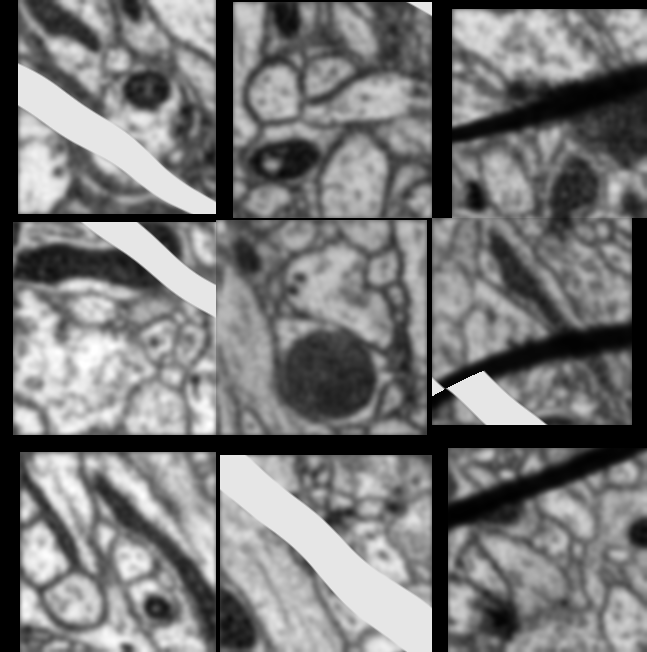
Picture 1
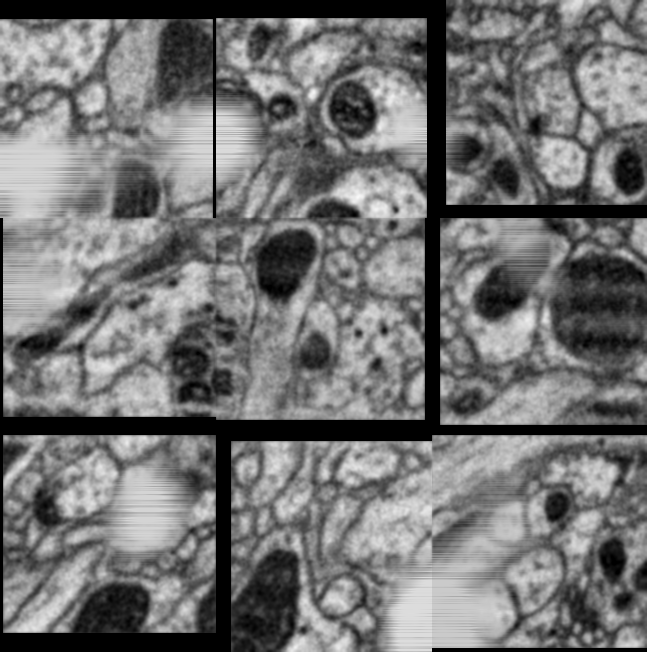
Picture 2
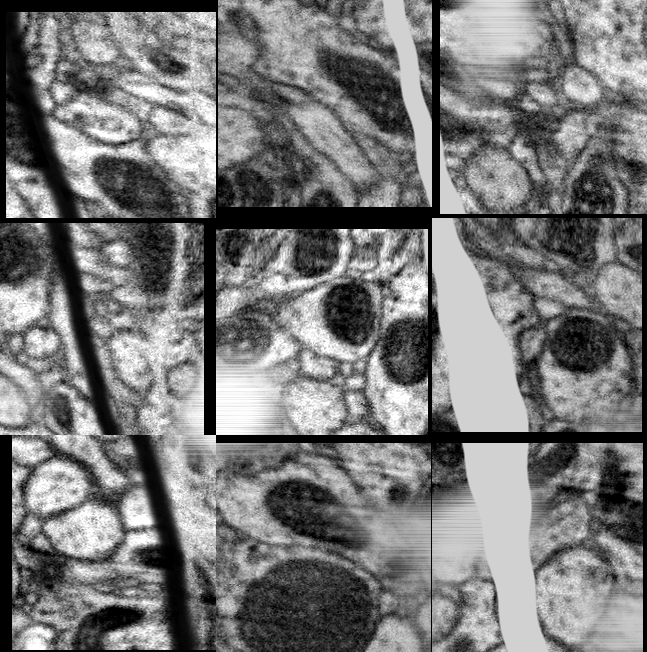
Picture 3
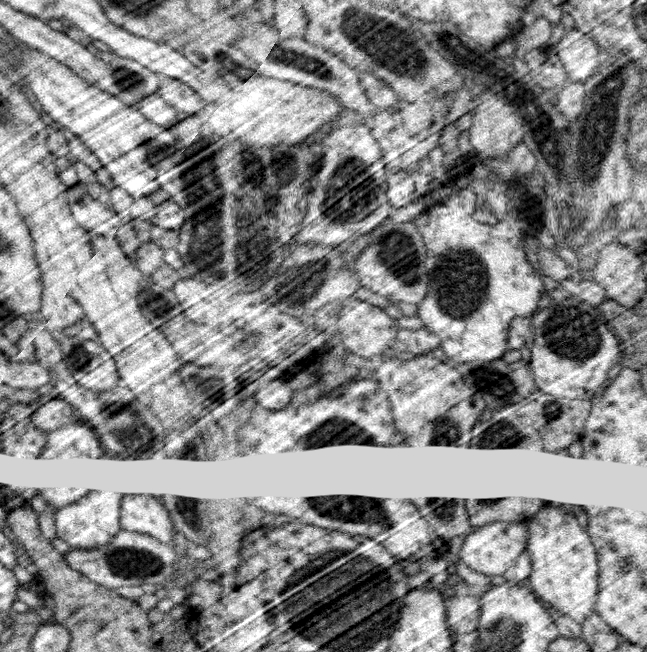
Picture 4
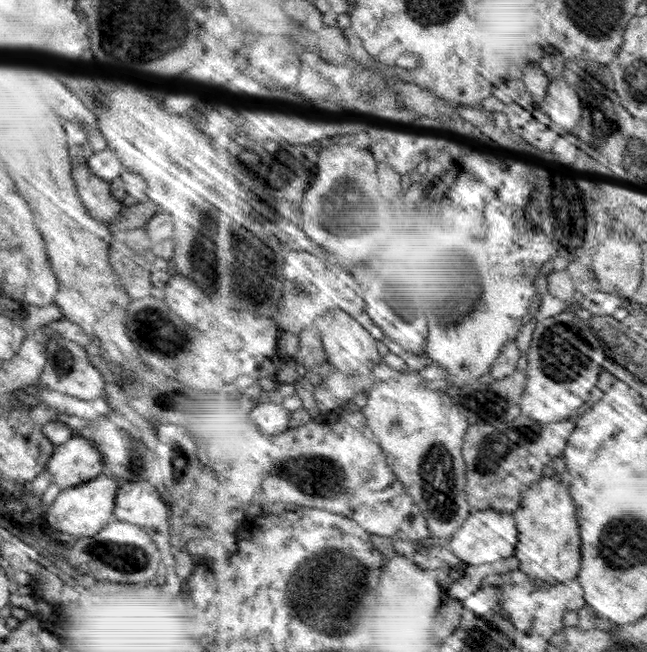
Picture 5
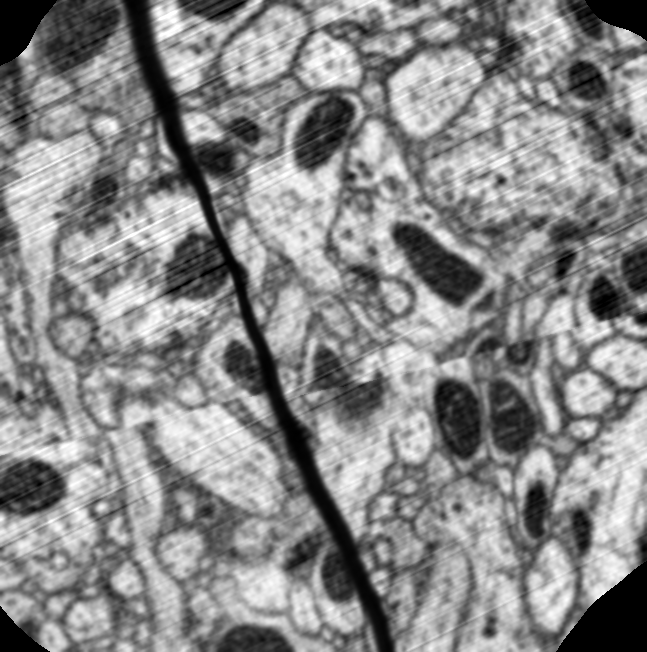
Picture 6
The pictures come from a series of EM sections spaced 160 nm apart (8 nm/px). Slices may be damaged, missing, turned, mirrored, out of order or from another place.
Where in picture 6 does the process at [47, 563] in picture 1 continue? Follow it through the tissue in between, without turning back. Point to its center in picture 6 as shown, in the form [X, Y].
[587, 393]

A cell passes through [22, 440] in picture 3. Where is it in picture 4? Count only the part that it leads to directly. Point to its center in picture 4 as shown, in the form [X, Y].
[52, 415]

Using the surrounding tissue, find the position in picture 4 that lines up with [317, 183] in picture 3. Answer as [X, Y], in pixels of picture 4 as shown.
[343, 156]

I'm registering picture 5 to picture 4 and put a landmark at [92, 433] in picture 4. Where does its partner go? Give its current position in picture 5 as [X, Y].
[83, 455]

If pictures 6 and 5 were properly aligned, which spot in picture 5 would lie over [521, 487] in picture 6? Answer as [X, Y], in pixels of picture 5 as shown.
[73, 342]

